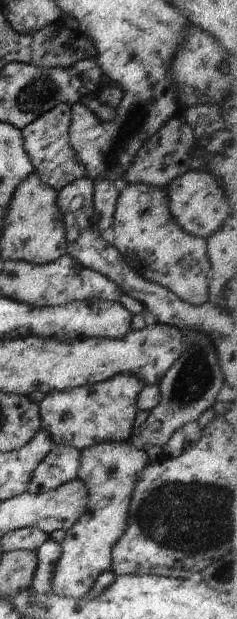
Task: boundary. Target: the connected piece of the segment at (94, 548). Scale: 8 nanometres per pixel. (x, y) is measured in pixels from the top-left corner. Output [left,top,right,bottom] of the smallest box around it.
[52,440,150,598]

